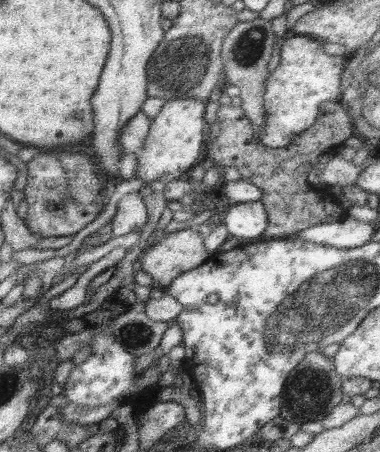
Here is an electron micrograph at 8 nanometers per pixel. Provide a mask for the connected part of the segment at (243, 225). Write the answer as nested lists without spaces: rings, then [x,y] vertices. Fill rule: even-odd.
[[[260,201],[232,204],[223,223],[230,237],[259,239],[266,228],[266,211]]]

